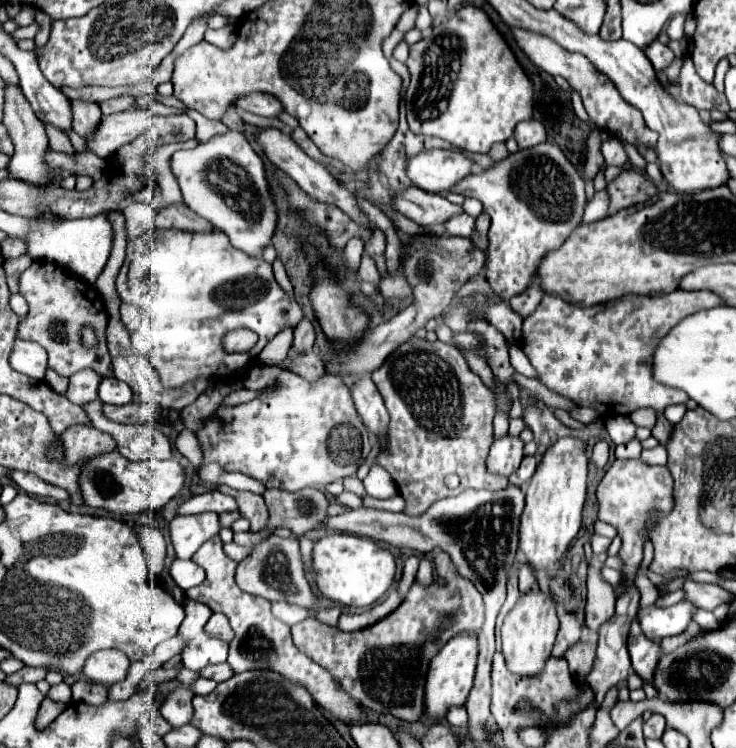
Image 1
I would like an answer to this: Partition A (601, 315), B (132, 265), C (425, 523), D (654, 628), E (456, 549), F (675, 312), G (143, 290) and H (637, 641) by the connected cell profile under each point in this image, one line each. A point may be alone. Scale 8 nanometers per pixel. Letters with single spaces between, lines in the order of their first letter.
A F
B G
C E
D
H

